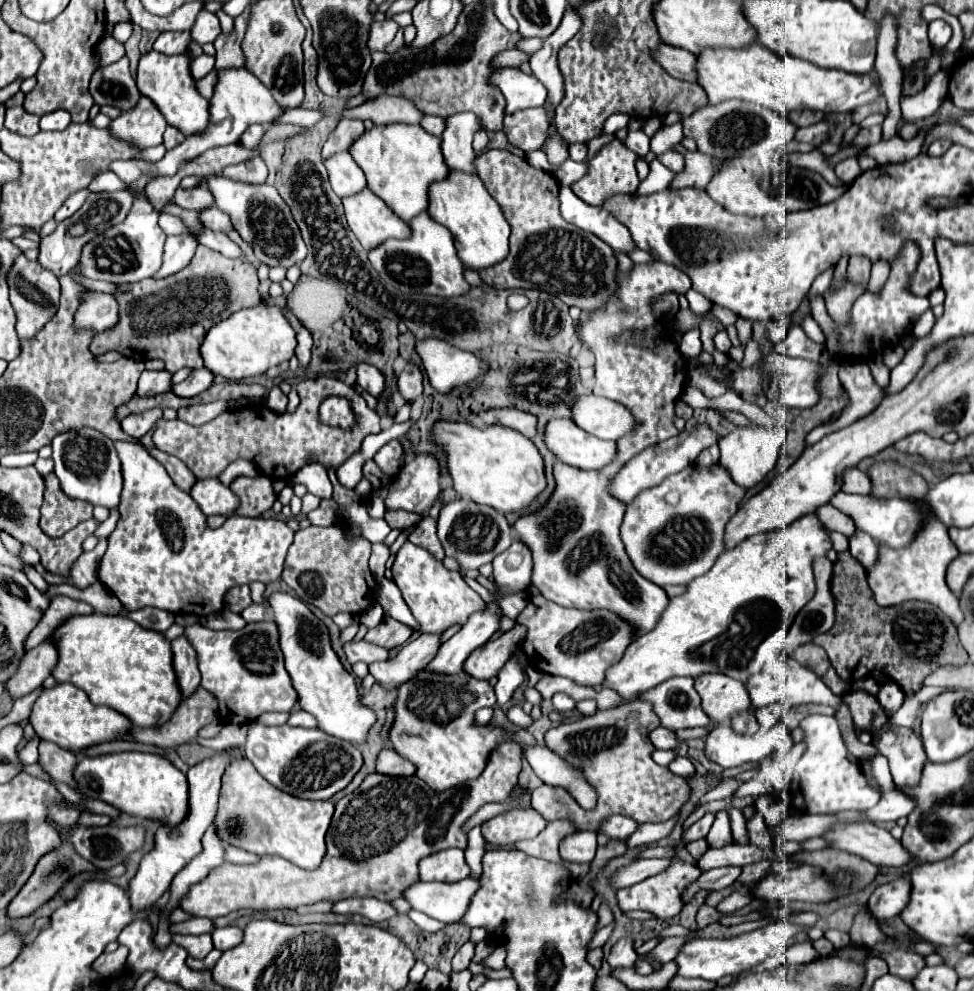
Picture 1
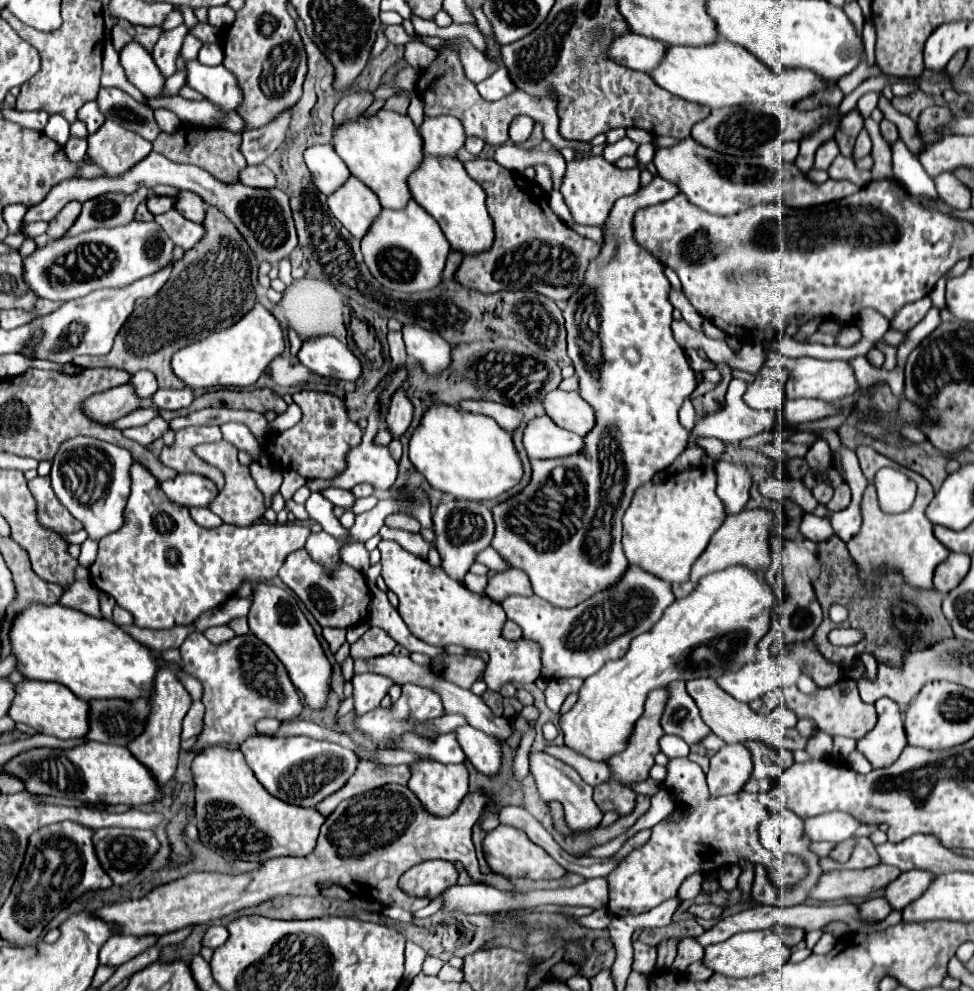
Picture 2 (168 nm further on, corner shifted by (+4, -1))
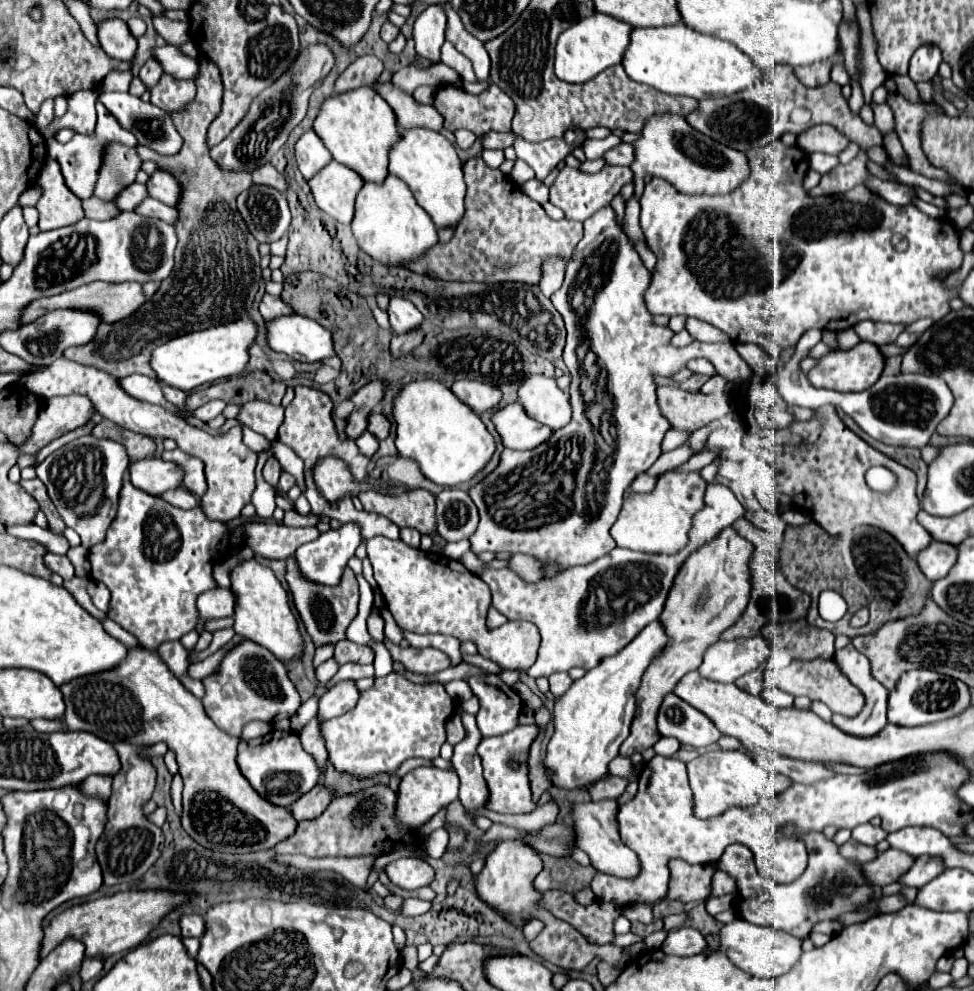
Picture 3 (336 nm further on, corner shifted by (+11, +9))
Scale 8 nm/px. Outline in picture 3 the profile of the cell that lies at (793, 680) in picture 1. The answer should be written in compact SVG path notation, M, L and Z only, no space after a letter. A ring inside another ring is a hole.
M763 636L717 640L705 650L699 674L715 682L735 682L739 676L763 668L769 658L769 646Z

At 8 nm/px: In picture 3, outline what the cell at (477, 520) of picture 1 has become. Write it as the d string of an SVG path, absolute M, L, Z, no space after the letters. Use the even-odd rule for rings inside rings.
M447 488L437 496L437 530L447 542L469 538L477 522L479 514L467 492Z

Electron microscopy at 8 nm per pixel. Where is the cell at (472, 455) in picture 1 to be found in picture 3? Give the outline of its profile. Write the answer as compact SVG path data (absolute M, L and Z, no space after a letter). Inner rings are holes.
M415 380L393 400L397 422L395 448L399 456L419 464L423 476L441 486L455 486L471 480L493 456L495 440L481 418L463 404L447 386L435 380Z

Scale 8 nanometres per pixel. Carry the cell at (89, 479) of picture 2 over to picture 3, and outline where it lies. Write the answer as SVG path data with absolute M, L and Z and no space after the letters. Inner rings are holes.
M89 434L55 450L35 468L37 478L45 484L59 516L63 518L67 528L75 530L81 536L81 544L87 550L105 540L105 532L115 520L119 490L127 466L129 456L119 442L95 438Z

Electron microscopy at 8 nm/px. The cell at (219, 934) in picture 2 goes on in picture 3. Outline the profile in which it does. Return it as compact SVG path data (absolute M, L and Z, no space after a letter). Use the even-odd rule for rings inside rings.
M185 914L179 918L179 924L181 924L181 936L183 938L187 938L187 936L201 938L205 932L205 922L199 914Z

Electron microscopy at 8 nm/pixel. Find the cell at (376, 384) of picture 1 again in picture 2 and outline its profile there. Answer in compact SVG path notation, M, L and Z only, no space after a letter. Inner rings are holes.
M320 336L302 344L300 362L318 376L344 382L358 382L362 376L360 360L334 336Z

